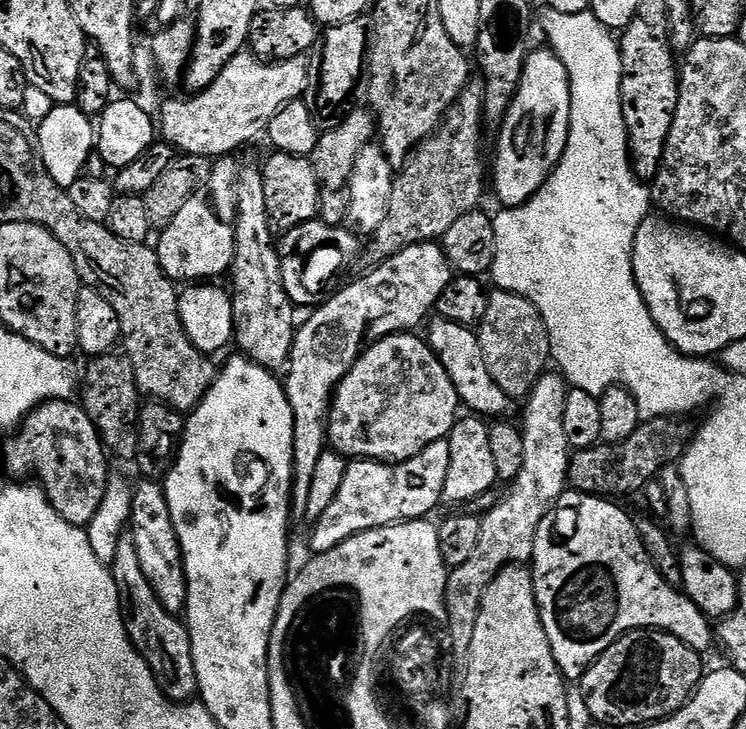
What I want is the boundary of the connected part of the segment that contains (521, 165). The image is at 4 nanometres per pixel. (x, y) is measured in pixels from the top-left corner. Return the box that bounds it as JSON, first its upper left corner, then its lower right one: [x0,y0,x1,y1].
[490,47,572,208]

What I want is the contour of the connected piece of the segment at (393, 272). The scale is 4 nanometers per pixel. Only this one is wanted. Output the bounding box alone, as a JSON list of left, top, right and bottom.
[282,243,453,521]

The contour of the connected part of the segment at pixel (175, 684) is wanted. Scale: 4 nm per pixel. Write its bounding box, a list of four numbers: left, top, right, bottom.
[110,534,198,702]

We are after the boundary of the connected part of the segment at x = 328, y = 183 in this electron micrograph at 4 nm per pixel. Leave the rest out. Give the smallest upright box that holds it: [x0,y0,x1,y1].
[311,107,376,226]

